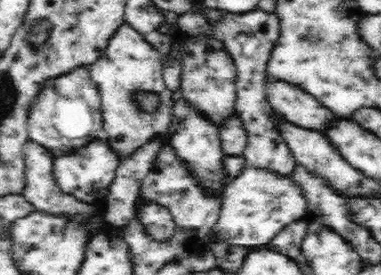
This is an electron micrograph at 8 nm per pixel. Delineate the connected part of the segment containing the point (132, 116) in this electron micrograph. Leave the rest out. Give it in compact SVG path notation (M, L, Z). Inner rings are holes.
M124 20L109 37L99 60L87 66L91 72L89 76L97 85L100 94L103 126L107 131L106 140L117 156L131 156L149 139L157 135L166 136L170 127L175 101L162 77L160 56L157 49L145 40L145 36ZM145 94L156 95L158 98L158 105L151 111L140 106L140 96Z

